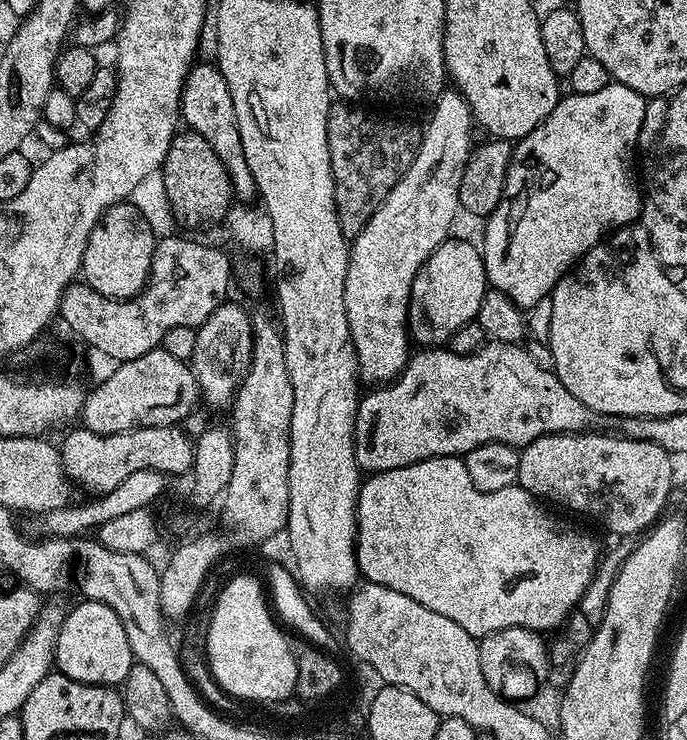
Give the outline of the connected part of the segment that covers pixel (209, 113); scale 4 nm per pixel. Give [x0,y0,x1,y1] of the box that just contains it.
[180,63,258,202]

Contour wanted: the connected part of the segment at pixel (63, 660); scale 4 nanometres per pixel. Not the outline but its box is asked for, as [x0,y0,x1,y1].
[55,599,134,685]

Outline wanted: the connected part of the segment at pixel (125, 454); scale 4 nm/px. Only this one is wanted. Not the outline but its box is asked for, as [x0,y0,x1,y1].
[60,426,194,494]

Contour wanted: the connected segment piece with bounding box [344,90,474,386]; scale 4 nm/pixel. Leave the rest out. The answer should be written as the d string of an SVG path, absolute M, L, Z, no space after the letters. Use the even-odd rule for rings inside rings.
M455 90L441 92L435 97L432 106L432 117L429 118L428 125L423 125L420 149L414 162L410 162L410 170L402 174L398 186L394 186L394 190L386 194L386 202L378 206L370 222L366 222L362 234L358 234L350 244L344 291L346 322L350 326L350 338L356 351L359 379L363 383L365 380L368 386L379 386L395 380L408 363L408 303L412 297L414 278L430 258L430 254L438 250L442 241L449 239L451 232L448 231L456 220L456 212L461 211L462 170L474 147L471 136L472 128L474 129L472 111L463 96Z

